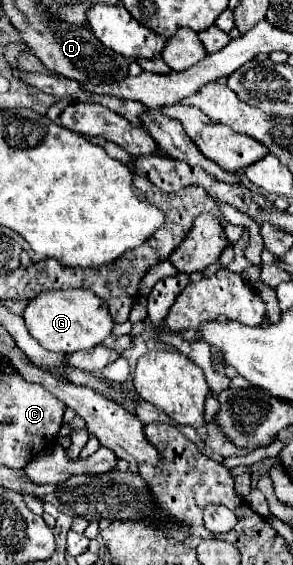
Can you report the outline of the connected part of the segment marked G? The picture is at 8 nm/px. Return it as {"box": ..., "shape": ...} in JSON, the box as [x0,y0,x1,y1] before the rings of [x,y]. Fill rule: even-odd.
{"box":[24,290,114,354],"shape":[[[52,290],[44,292],[32,300],[24,310],[24,322],[32,338],[36,338],[46,350],[72,354],[78,350],[90,350],[102,344],[110,336],[114,320],[108,306],[92,290]]]}

